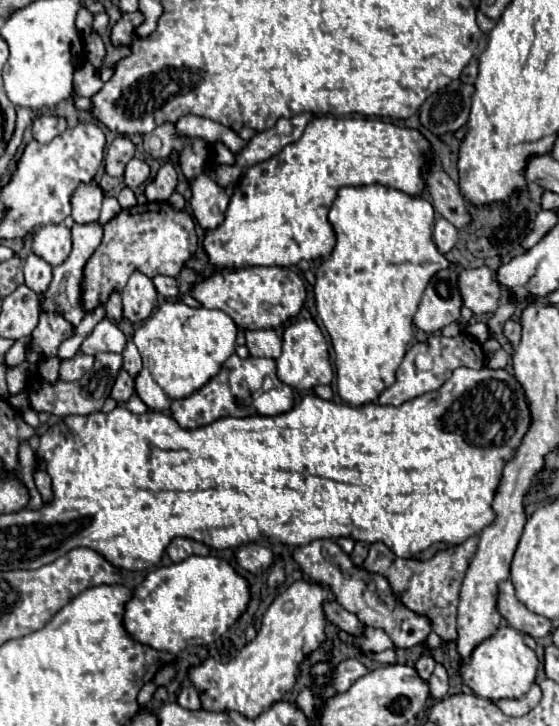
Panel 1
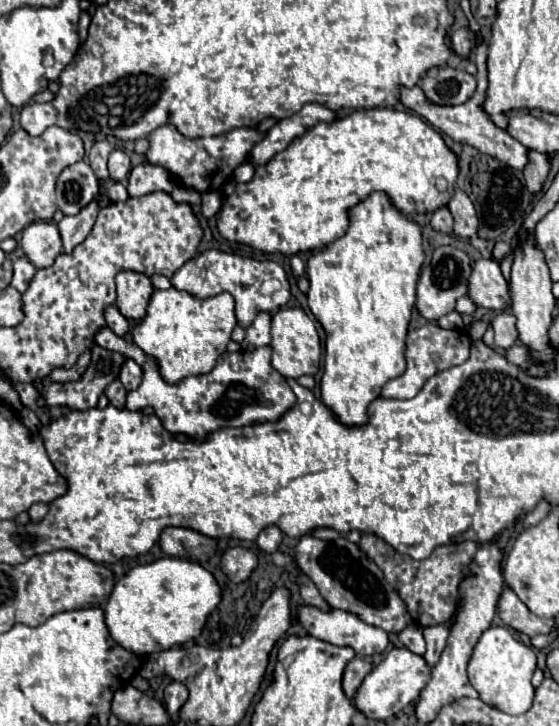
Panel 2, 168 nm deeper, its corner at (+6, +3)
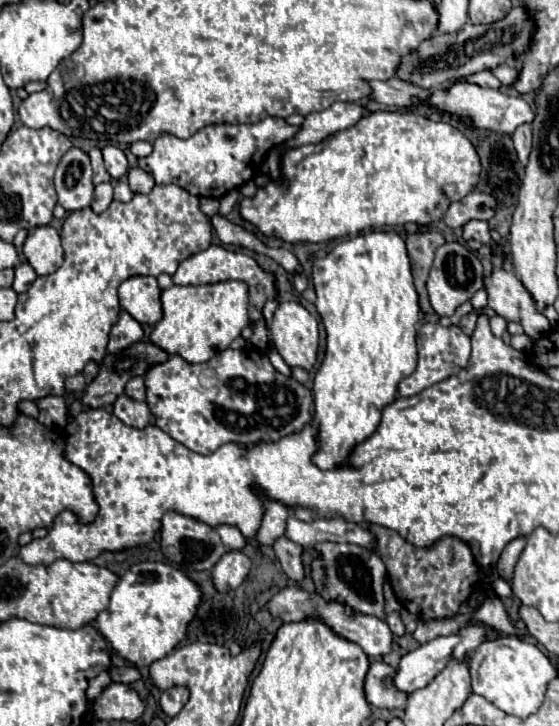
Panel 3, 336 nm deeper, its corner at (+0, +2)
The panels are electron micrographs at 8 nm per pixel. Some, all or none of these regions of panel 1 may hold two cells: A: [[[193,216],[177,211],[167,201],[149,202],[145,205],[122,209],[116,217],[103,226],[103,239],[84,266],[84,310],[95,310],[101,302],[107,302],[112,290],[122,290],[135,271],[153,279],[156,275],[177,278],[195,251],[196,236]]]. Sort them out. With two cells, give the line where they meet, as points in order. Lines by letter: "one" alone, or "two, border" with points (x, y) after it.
A: one

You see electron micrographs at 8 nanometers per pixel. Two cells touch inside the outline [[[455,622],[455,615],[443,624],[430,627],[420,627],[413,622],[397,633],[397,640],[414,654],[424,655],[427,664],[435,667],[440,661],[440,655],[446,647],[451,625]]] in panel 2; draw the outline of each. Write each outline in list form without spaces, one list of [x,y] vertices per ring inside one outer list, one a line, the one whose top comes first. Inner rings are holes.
[[[455,615],[443,624],[435,624],[430,627],[423,627],[424,641],[426,641],[426,653],[424,659],[431,667],[435,667],[440,661],[440,655],[446,647],[451,625],[455,622]]]
[[[413,622],[406,626],[402,631],[397,633],[397,640],[403,645],[403,647],[408,648],[414,654],[423,656],[426,653],[426,641],[424,641],[423,627],[417,625]]]

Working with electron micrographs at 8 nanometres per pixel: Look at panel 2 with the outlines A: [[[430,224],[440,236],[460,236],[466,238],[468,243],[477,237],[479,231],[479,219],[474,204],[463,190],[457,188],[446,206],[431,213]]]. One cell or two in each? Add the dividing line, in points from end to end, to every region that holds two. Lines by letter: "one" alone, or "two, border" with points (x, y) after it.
A: two, border (447, 205), (453, 217), (452, 235)

